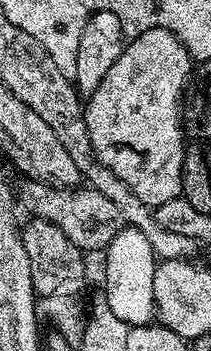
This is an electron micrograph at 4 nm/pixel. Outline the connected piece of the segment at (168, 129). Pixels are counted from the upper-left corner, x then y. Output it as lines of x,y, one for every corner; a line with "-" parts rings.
153,28
152,30
144,30
144,34
133,37
123,47
120,58
116,58
116,62
112,66
112,70
108,70
108,74
104,74
104,82
100,82
100,86
96,86
96,90
89,93
88,99
84,104
86,114
86,125
88,126
88,138
90,139
90,149
94,152
95,158
99,164
103,164
106,168
112,170
112,174
116,174
116,178
120,178
120,182
124,182
132,190
132,194
136,194
139,205
149,206
151,209
159,208
164,202
172,202
179,199
182,194
182,167
184,166
184,154
186,153
187,141
182,141
182,116
178,113
178,103
182,100
182,87
189,85
192,80
192,57
190,51
180,42
180,38
176,38
174,32
169,32
163,28

